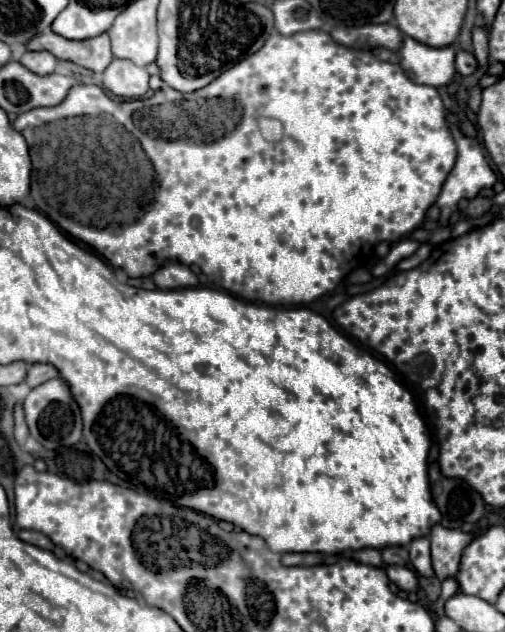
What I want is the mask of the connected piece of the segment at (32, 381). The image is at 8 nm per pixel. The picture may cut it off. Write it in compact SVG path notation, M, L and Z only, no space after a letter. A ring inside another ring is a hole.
M33 364L33 366L29 366L29 370L27 370L25 384L27 384L29 388L35 388L35 386L39 386L39 384L55 378L57 374L59 374L59 372L57 372L55 366L51 366L51 364Z

